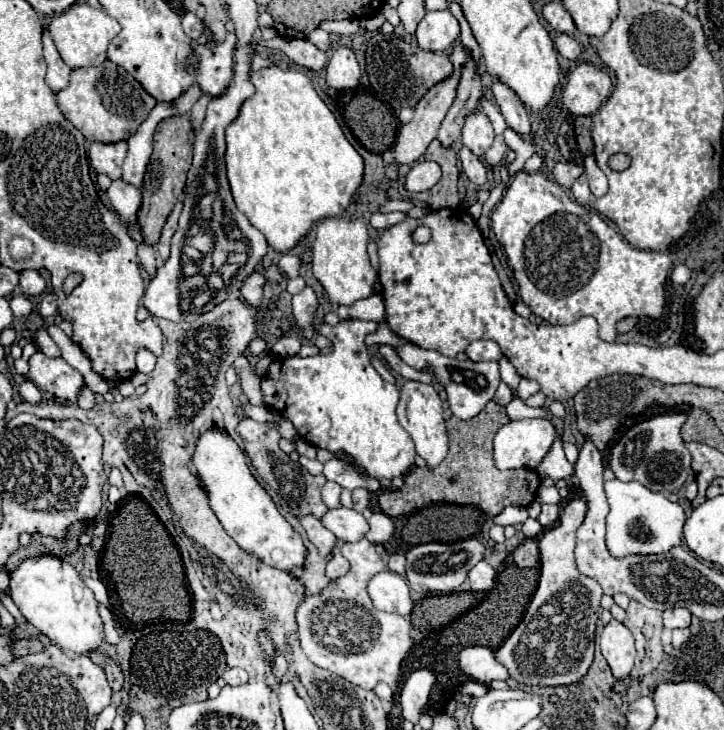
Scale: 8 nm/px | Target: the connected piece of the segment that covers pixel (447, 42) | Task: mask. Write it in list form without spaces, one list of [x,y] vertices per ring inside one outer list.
[[[428,11],[416,29],[416,43],[426,51],[446,51],[460,37],[460,23],[448,11]]]

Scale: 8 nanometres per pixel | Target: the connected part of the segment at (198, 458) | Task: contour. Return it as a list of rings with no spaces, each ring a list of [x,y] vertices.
[[[212,427],[200,435],[196,443],[196,451],[192,457],[198,479],[202,481],[204,491],[208,493],[210,507],[226,533],[250,555],[256,555],[262,563],[272,565],[282,571],[292,571],[302,567],[306,557],[306,549],[302,545],[300,535],[290,527],[290,523],[278,513],[274,501],[264,491],[264,487],[252,477],[244,451],[236,445],[236,441],[222,433],[222,429]]]

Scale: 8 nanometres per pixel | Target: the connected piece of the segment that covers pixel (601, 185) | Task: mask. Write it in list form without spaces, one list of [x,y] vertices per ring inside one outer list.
[[[588,155],[588,157],[584,159],[584,167],[586,167],[586,175],[588,175],[588,183],[590,183],[592,195],[596,195],[596,197],[606,195],[606,191],[608,191],[608,179],[606,179],[606,175],[598,169],[598,165],[596,165],[596,161],[594,161],[592,155]]]

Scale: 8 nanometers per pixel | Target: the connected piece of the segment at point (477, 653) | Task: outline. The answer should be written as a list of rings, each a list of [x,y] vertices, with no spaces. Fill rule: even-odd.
[[[466,647],[460,653],[460,669],[478,683],[490,683],[494,679],[508,681],[508,669],[496,661],[492,649],[486,647]]]

